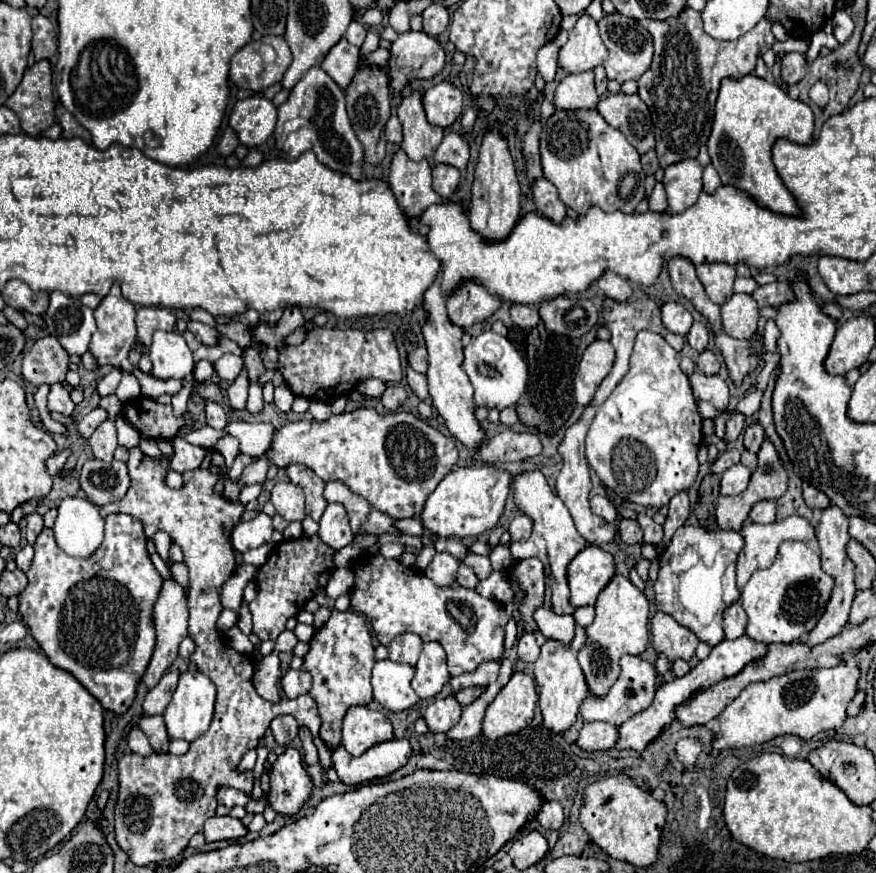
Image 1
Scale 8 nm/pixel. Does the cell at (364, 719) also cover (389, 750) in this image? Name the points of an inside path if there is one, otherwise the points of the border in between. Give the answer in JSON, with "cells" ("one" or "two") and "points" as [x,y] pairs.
{"cells":"two","points":[[341,744],[350,755],[359,757],[362,753],[366,753],[370,747],[395,738]]}

